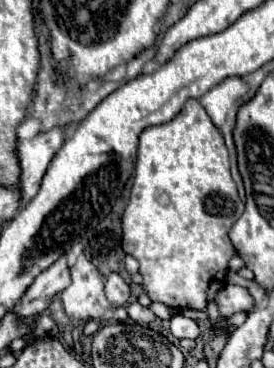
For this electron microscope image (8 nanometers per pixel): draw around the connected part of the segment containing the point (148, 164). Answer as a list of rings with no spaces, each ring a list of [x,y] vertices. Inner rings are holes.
[[[187,99],[185,107],[181,109],[181,113],[171,119],[169,123],[163,125],[155,125],[155,127],[147,127],[141,137],[139,137],[139,153],[137,153],[137,163],[135,163],[135,181],[133,181],[133,189],[131,189],[131,199],[129,205],[125,207],[123,213],[123,251],[133,255],[139,261],[139,273],[143,275],[143,291],[147,291],[151,301],[159,301],[171,309],[197,309],[197,311],[205,311],[207,303],[215,299],[215,295],[219,293],[219,289],[223,287],[221,283],[227,277],[227,267],[229,267],[229,259],[237,255],[231,239],[229,239],[229,229],[235,225],[235,221],[241,217],[241,213],[245,211],[245,203],[239,199],[237,195],[237,187],[235,181],[231,179],[229,173],[229,153],[223,141],[223,135],[219,133],[219,129],[213,125],[211,117],[207,115],[205,107],[197,101],[197,99]]]

